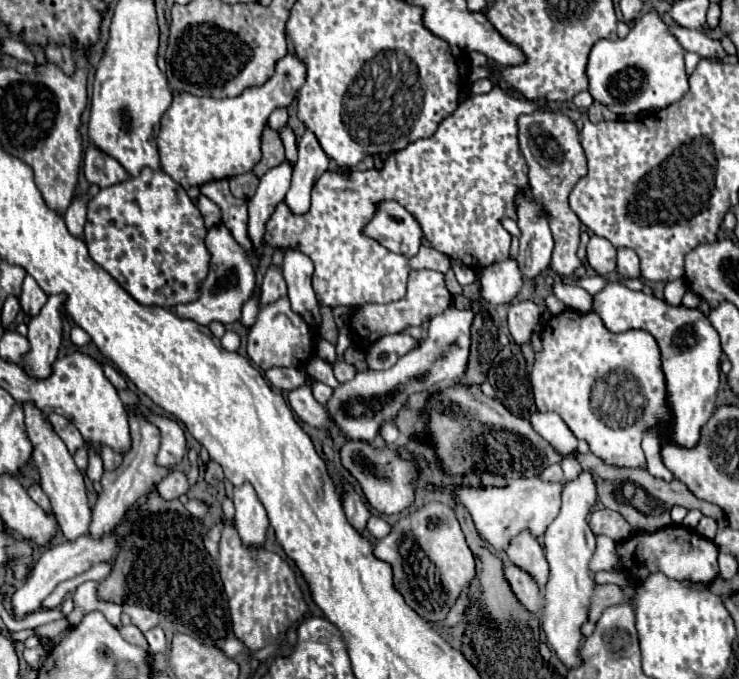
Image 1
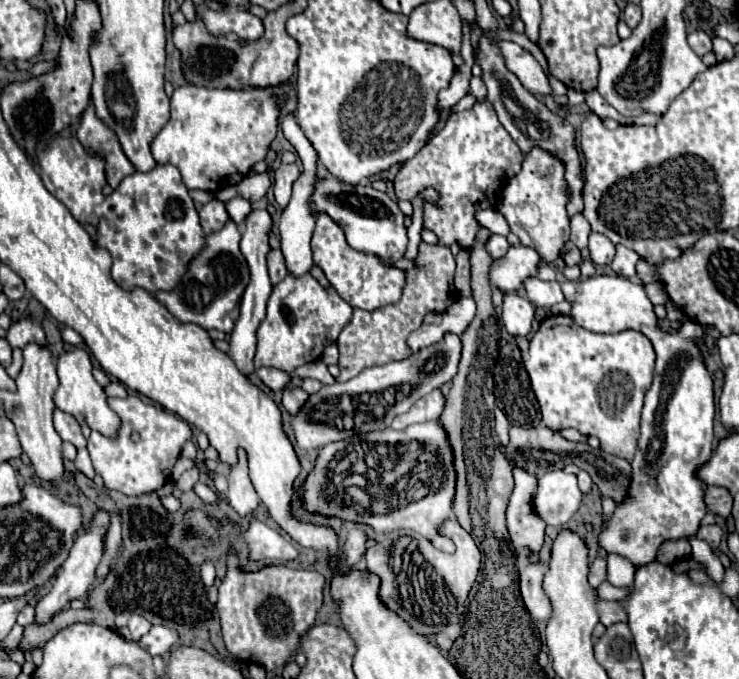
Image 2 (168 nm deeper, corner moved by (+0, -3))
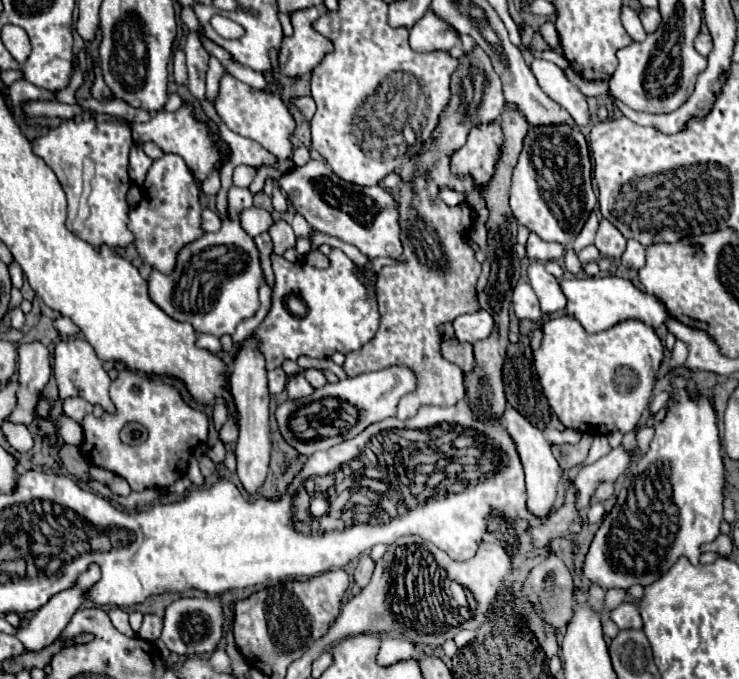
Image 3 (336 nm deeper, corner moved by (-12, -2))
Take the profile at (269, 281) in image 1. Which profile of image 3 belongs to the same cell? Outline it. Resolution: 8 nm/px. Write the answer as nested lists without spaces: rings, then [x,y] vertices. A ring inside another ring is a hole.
[[[278,220],[278,222],[272,224],[270,236],[272,236],[272,242],[274,242],[274,254],[284,254],[286,250],[296,246],[296,236],[294,236],[290,224],[284,222],[284,220]]]

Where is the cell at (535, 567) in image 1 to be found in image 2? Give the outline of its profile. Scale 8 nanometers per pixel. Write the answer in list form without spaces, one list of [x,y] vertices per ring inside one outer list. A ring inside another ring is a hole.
[[[514,465],[514,491],[508,501],[506,519],[508,531],[512,537],[512,545],[518,549],[518,557],[526,557],[530,551],[538,553],[544,543],[544,527],[542,517],[536,517],[532,509],[532,497],[536,495],[536,475],[528,473]]]

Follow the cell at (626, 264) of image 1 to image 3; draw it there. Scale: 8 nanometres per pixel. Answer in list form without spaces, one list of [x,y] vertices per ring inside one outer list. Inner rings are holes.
[[[628,240],[628,246],[626,246],[624,254],[622,254],[622,264],[626,268],[632,268],[632,270],[644,268],[644,264],[646,264],[646,248],[636,240]]]

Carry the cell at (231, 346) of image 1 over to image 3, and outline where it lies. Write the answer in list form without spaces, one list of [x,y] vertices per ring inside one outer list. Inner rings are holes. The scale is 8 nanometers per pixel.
[[[200,334],[196,344],[200,344],[200,348],[206,348],[206,350],[210,350],[210,352],[214,352],[214,354],[220,354],[220,352],[222,352],[220,338],[216,338],[216,336],[212,336],[212,334]]]

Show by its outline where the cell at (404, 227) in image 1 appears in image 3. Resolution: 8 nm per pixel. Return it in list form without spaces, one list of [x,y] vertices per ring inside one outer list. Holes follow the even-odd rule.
[[[310,160],[306,166],[300,166],[300,168],[294,168],[292,172],[286,172],[280,178],[280,188],[284,190],[290,204],[296,208],[296,212],[300,212],[316,232],[336,236],[336,238],[360,248],[370,258],[378,258],[378,256],[398,258],[398,256],[402,256],[398,204],[396,204],[394,196],[386,188],[382,188],[382,186],[366,188],[366,186],[356,186],[356,184],[344,182],[342,178],[338,178],[332,172],[332,168],[326,162],[318,162],[318,160]]]

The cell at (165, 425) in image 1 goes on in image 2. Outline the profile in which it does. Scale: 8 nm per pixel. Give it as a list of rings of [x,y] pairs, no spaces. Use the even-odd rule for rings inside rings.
[[[130,393],[126,399],[108,397],[108,405],[114,413],[118,413],[122,423],[118,427],[118,437],[114,439],[100,435],[98,431],[90,433],[88,451],[96,473],[102,475],[108,489],[116,489],[124,495],[158,491],[170,479],[172,467],[180,457],[182,445],[192,439],[190,425],[170,411],[164,411],[152,403],[144,403],[136,393]],[[132,433],[138,433],[140,439],[132,441]]]

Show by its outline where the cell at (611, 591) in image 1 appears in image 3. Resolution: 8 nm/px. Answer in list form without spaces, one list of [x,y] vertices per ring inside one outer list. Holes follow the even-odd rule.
[[[622,602],[618,608],[610,610],[610,618],[620,628],[642,628],[642,618],[640,618],[638,606],[630,604],[630,602]]]

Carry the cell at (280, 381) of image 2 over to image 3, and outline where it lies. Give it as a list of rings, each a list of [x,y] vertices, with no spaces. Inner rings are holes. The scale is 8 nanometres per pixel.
[[[274,368],[268,372],[268,388],[270,388],[270,394],[280,394],[284,388],[286,388],[286,382],[288,382],[288,376],[282,368]]]

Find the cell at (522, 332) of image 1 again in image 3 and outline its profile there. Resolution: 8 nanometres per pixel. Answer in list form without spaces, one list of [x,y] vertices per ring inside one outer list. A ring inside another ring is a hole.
[[[518,282],[512,296],[514,314],[518,320],[538,320],[542,310],[536,294],[532,292],[532,286],[528,282]]]

